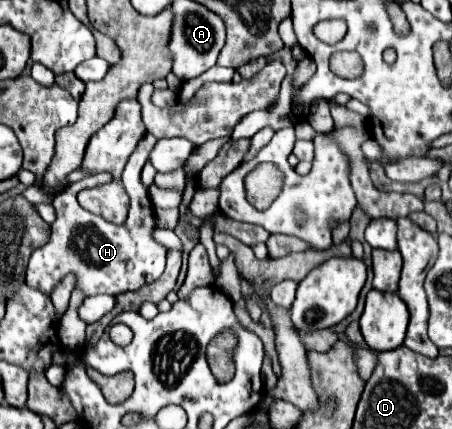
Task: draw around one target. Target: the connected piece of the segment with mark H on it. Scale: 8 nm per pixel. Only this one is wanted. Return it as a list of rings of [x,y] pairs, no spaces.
[[[146,134],[142,142],[138,144],[138,148],[132,152],[122,172],[122,184],[130,196],[130,212],[122,226],[116,226],[96,214],[90,214],[76,200],[76,194],[80,190],[78,186],[106,184],[108,180],[112,180],[112,174],[102,172],[102,174],[86,176],[84,180],[74,182],[62,192],[58,192],[58,196],[52,202],[58,218],[52,224],[50,240],[42,248],[38,248],[30,258],[28,272],[26,272],[28,286],[38,288],[44,294],[50,294],[60,278],[64,278],[68,272],[74,272],[78,278],[76,286],[84,290],[86,296],[94,296],[94,294],[116,296],[128,290],[142,288],[144,284],[152,284],[154,280],[162,276],[166,266],[166,248],[152,240],[154,210],[148,198],[148,190],[140,182],[142,166],[146,164],[154,144],[156,144],[156,138],[152,134]]]

